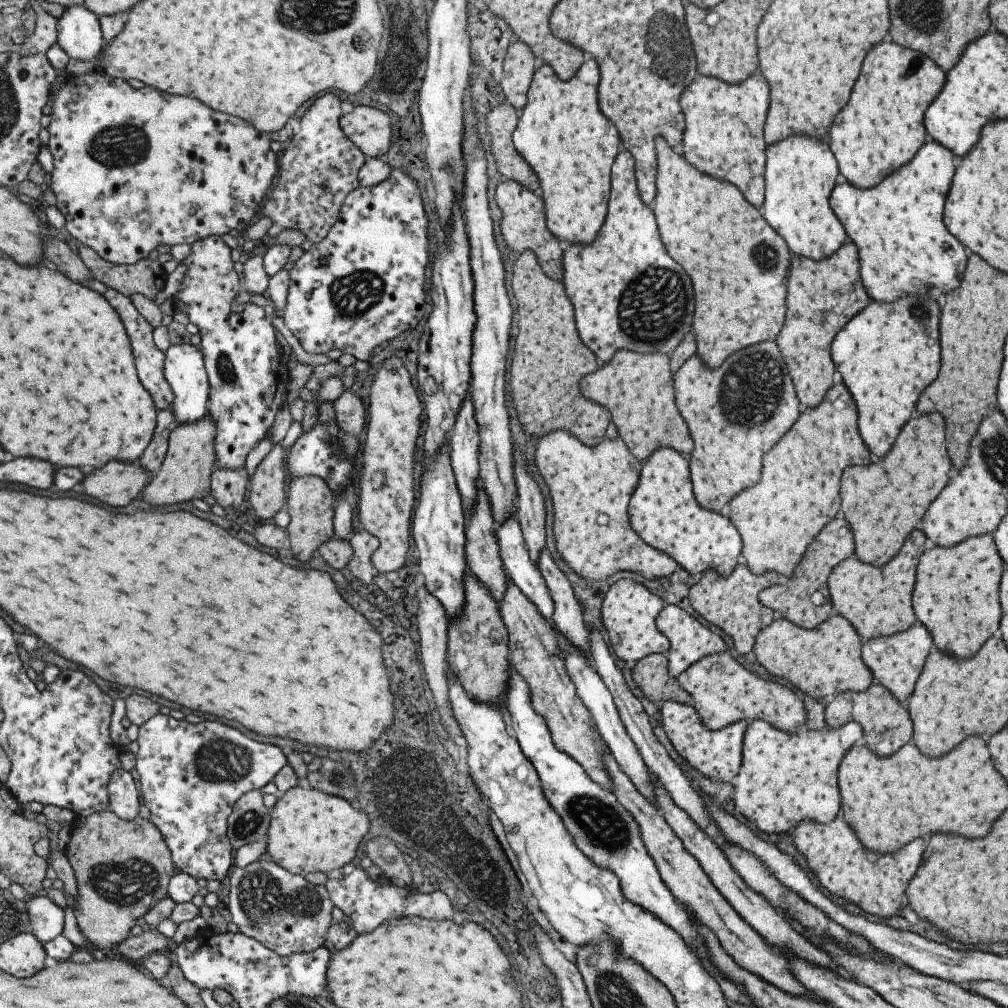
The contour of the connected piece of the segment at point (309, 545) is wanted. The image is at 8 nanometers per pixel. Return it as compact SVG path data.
M290 476L286 487L285 511L289 515L289 524L284 528L288 537L288 547L294 558L301 564L311 558L313 552L319 549L319 544L334 537L332 519L334 497L329 486L317 476Z

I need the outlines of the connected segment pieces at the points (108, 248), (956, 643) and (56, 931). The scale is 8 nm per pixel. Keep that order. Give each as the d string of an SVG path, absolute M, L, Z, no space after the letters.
M100 69L91 74L79 74L75 76L65 70L60 78L63 84L53 90L55 94L50 94L48 104L51 105L49 117L51 121L46 128L49 132L49 142L47 149L53 160L51 168L51 184L49 187L56 196L55 207L65 223L63 228L79 244L91 248L103 260L117 265L131 265L143 258L147 258L149 252L158 246L169 246L187 244L191 246L193 242L207 238L207 236L220 236L228 234L229 230L236 230L238 234L253 224L260 210L260 205L264 201L267 188L271 186L272 179L277 174L278 154L274 154L269 149L269 136L257 132L251 124L245 124L245 120L235 118L229 114L211 110L204 106L199 100L187 98L183 95L169 95L155 88L144 86L133 90L125 80L107 76Z
M987 534L963 540L955 548L931 548L921 554L915 572L913 612L941 652L971 658L993 636L1001 616L997 602L1001 572L1003 562L995 552L992 537Z
M46 897L26 899L29 918L29 933L39 942L47 943L61 934L64 923L64 912Z

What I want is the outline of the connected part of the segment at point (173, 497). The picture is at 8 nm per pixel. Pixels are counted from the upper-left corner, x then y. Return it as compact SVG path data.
M209 416L193 422L178 424L173 428L167 440L167 449L161 467L151 476L148 484L143 486L143 496L151 506L167 506L193 499L203 499L210 492L210 476L215 470L215 454L213 454L213 438L215 424Z

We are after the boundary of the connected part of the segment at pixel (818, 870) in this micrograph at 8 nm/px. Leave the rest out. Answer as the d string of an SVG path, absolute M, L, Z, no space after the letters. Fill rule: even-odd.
M841 818L833 820L827 826L801 820L792 832L793 846L805 858L809 870L827 892L857 905L865 914L873 914L879 918L893 916L901 906L901 898L919 866L925 848L923 842L917 838L895 852L895 856L879 856L877 852L867 852L867 848L859 844L855 834Z

